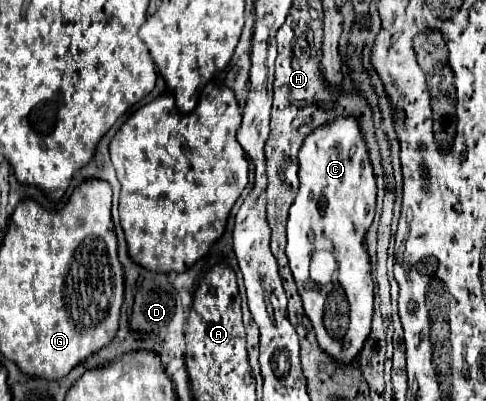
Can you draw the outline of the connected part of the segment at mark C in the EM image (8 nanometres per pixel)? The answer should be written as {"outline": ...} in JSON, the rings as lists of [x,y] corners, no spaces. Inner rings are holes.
{"outline":[[[336,118],[332,124],[322,126],[316,132],[312,132],[304,140],[298,158],[300,158],[300,190],[296,194],[296,200],[290,206],[286,254],[288,254],[290,268],[292,268],[296,286],[298,286],[298,294],[304,302],[306,316],[314,326],[320,348],[328,356],[332,356],[338,364],[352,366],[372,328],[374,284],[370,278],[370,260],[368,260],[364,238],[374,220],[376,178],[374,178],[372,164],[368,160],[368,148],[366,148],[366,142],[362,138],[356,118]],[[314,250],[328,250],[336,258],[338,268],[330,276],[330,280],[324,284],[312,282],[310,278],[310,262],[312,262]]]}

